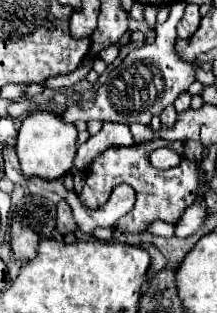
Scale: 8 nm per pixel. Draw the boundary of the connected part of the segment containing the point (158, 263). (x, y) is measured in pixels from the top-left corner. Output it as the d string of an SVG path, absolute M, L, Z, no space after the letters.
M144 244L142 248L146 249L148 253L150 253L150 259L152 259L152 265L150 265L150 275L152 273L156 273L158 269L162 269L164 267L164 263L166 263L166 259L158 253L158 249L156 247L152 247L152 245Z

